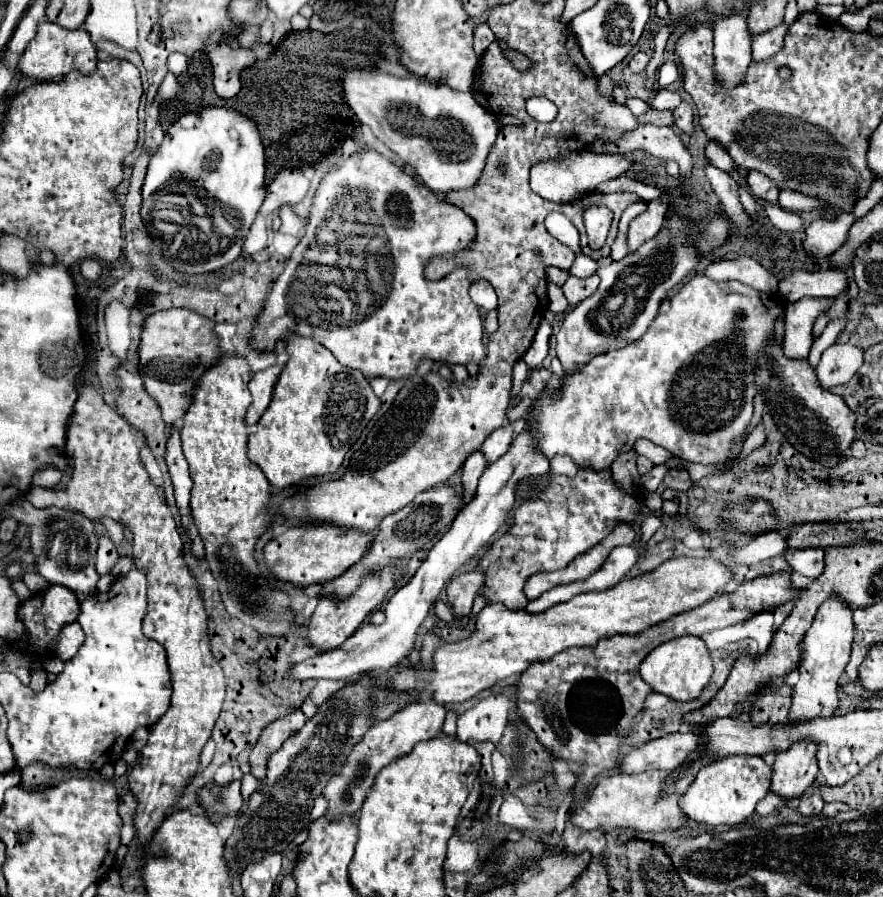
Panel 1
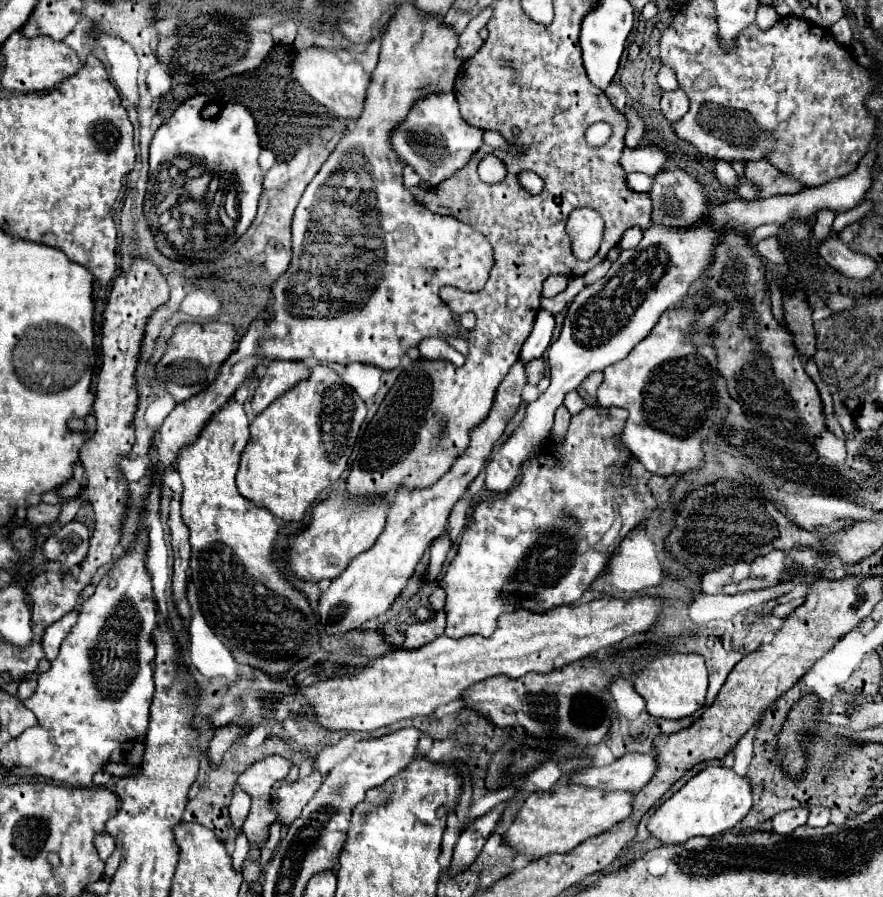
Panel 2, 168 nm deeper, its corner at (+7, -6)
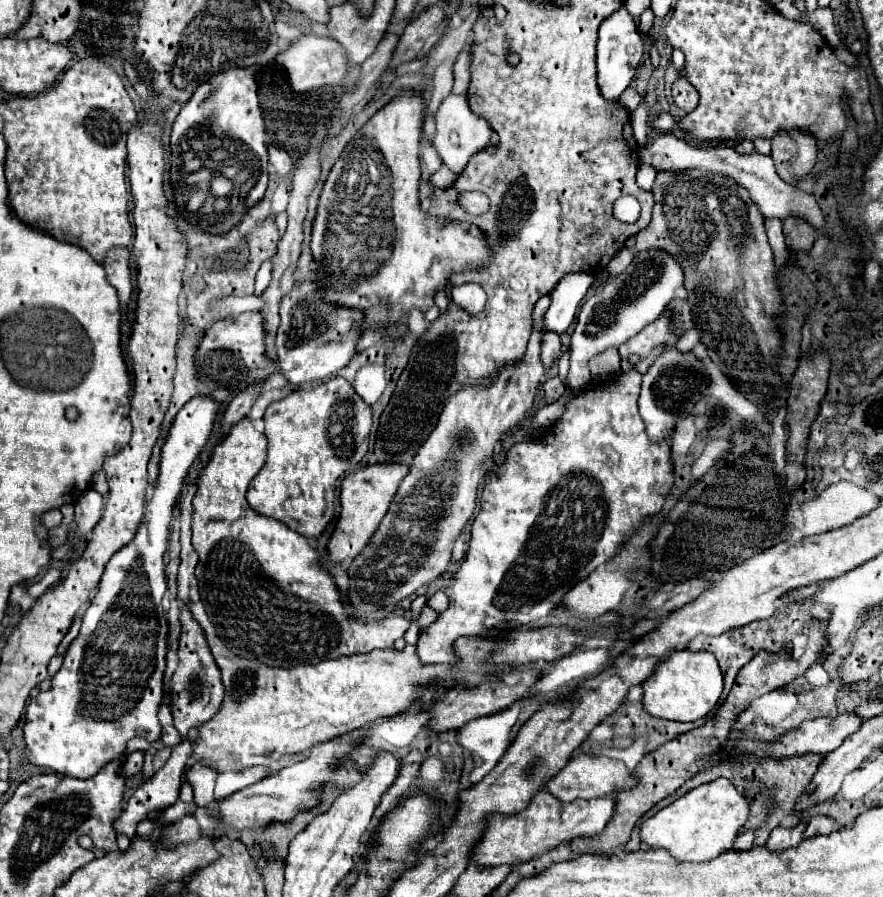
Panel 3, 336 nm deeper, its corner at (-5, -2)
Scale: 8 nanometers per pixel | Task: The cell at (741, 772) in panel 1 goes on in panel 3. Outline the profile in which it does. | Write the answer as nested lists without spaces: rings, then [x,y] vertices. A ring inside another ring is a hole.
[[[718,777],[716,781],[704,783],[688,791],[686,795],[682,795],[680,799],[676,799],[674,803],[646,819],[640,829],[640,839],[652,849],[656,847],[670,849],[672,857],[676,857],[678,861],[700,863],[718,857],[722,851],[732,849],[738,831],[748,821],[748,815],[750,815],[748,797],[730,779]]]

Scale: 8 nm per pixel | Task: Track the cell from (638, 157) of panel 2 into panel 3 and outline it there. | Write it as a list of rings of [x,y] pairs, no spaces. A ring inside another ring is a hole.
[[[660,135],[654,139],[650,145],[640,149],[640,163],[650,165],[656,171],[684,171],[684,169],[700,169],[708,173],[718,173],[724,177],[734,179],[738,185],[748,189],[752,201],[758,205],[760,213],[764,217],[776,217],[776,219],[788,219],[788,217],[798,217],[804,219],[814,227],[814,231],[822,231],[826,221],[824,215],[814,199],[812,193],[806,193],[786,181],[780,179],[780,175],[774,169],[772,157],[750,153],[750,155],[738,155],[732,147],[722,145],[722,147],[712,147],[712,149],[700,149],[700,147],[690,147],[686,141],[674,137],[674,135]]]

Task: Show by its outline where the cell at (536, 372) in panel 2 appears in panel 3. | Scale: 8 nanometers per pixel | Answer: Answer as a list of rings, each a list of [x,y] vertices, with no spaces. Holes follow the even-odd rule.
[[[542,337],[542,363],[546,367],[552,367],[560,357],[560,337]]]

